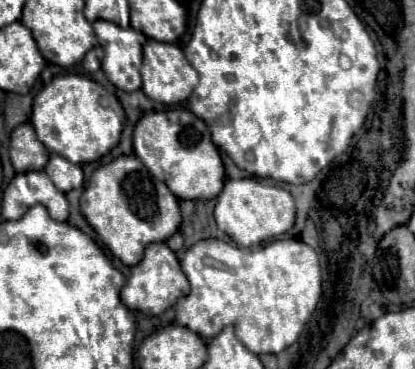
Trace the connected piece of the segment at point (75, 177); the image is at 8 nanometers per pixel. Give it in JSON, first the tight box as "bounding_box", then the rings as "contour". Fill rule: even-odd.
{"bounding_box":[43,153,84,193],"contour":[[[55,153],[51,155],[51,159],[43,171],[51,177],[53,185],[63,193],[81,188],[84,184],[82,166],[73,164],[71,161],[67,161],[65,157],[59,157]]]}

